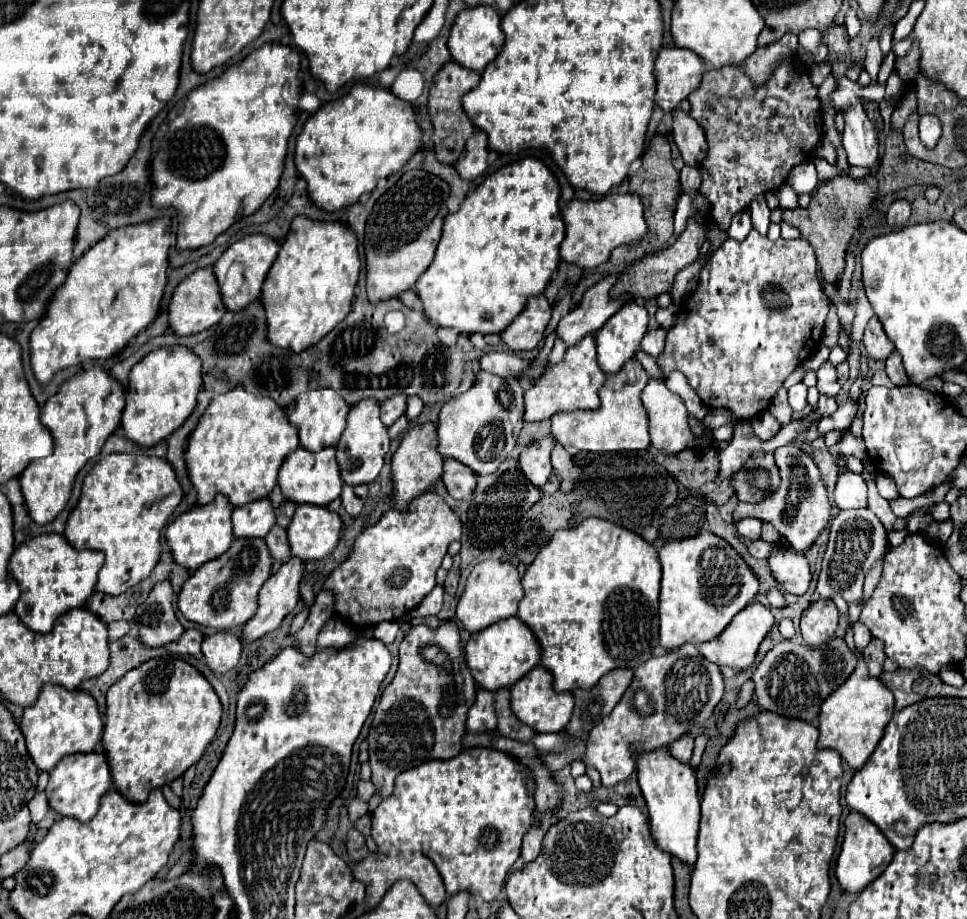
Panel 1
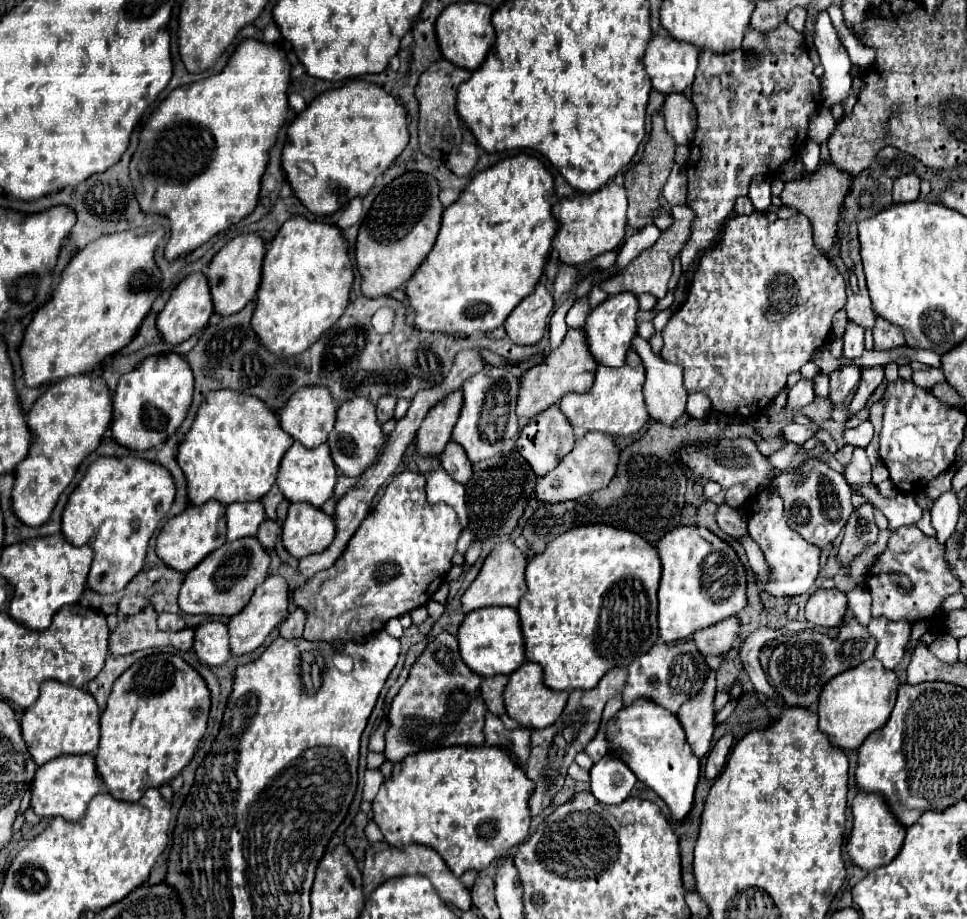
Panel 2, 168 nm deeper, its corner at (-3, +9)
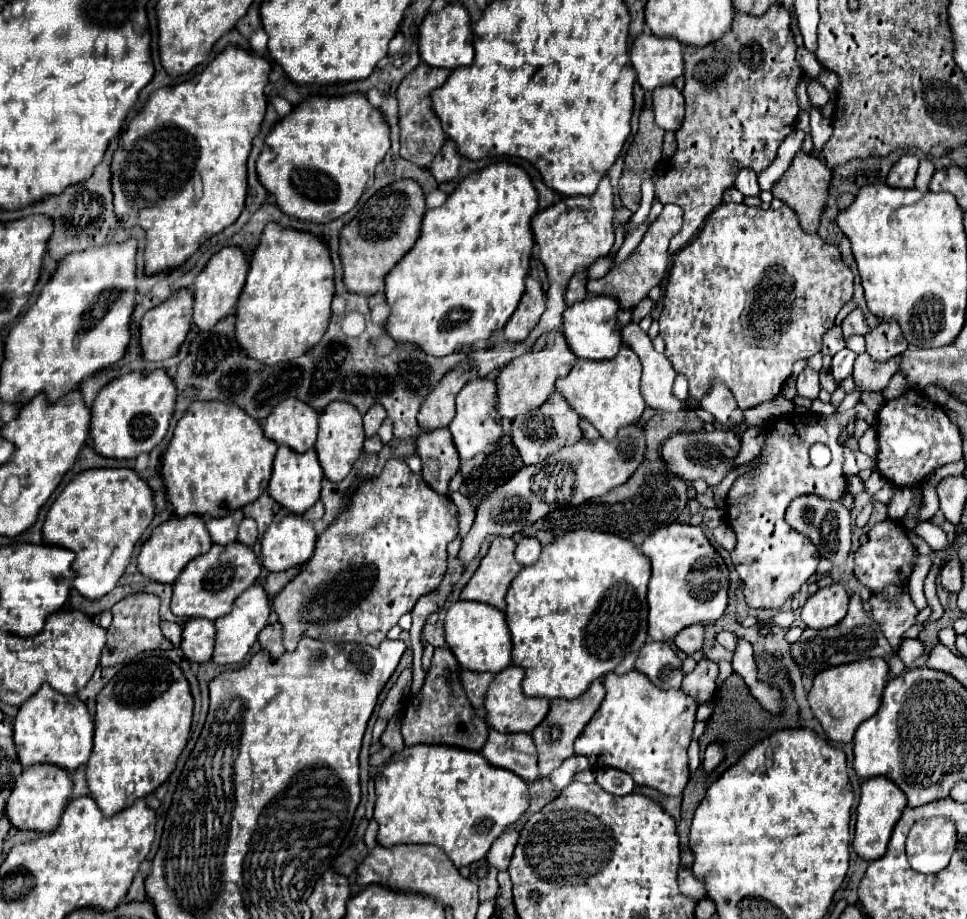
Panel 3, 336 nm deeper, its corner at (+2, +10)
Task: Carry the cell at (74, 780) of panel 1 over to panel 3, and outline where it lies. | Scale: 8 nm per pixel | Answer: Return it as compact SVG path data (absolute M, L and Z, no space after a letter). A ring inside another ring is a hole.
M37 764L37 766L25 768L19 780L15 780L15 788L7 798L5 816L9 818L11 826L17 830L35 830L35 832L49 834L59 826L59 820L67 806L67 798L71 790L73 790L71 774L63 768L57 768L51 764Z

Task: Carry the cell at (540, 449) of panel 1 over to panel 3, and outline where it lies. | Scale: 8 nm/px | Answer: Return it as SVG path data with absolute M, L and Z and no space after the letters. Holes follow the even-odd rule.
M553 392L541 408L531 410L525 416L517 416L511 424L511 438L521 454L521 460L525 464L539 464L547 456L555 454L559 448L581 440L583 430L579 426L579 420L581 420L579 414L573 412L573 408L567 404L567 400L563 400L563 396L559 392Z

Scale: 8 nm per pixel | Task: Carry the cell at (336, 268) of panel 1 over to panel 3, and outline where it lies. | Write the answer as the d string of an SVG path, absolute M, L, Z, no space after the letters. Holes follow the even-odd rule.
M269 222L261 234L259 246L253 252L251 268L235 308L235 338L239 346L261 364L281 364L307 354L325 334L331 318L331 300L335 296L333 288L333 264L327 246L309 232L297 232Z

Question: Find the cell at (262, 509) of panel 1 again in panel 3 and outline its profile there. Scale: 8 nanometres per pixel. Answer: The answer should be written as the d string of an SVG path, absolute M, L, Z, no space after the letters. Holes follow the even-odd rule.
M241 510L233 512L231 516L225 516L225 518L205 518L207 532L209 532L213 544L219 544L219 546L231 544L237 538L237 526L241 520L243 520Z

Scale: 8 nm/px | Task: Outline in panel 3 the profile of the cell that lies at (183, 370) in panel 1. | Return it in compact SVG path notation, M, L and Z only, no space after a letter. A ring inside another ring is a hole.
M165 370L149 374L129 372L111 380L91 404L89 438L97 454L115 460L131 460L143 452L151 452L165 436L175 408L175 384Z

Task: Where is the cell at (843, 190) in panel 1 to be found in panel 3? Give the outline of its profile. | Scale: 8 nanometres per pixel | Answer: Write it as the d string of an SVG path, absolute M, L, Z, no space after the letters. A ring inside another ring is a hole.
M799 150L797 156L793 158L789 170L773 184L771 194L795 210L795 214L801 222L801 228L805 232L817 232L819 218L825 208L825 200L827 200L827 192L829 192L829 182L831 182L831 170L825 166L825 162Z

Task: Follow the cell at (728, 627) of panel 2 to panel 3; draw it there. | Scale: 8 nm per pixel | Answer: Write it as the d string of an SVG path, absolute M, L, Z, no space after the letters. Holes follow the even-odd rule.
M695 624L695 626L685 628L683 632L679 632L679 636L675 636L673 644L675 644L681 652L685 652L687 656L691 656L691 654L695 654L695 652L701 650L701 646L703 646L703 636L705 636L705 628L703 628L701 624Z

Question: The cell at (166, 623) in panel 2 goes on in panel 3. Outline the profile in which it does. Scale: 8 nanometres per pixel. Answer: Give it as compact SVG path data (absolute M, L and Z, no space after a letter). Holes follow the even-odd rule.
M161 622L161 630L163 630L163 636L165 636L175 648L179 648L179 644L181 644L181 628L179 628L177 624L173 624L173 622Z

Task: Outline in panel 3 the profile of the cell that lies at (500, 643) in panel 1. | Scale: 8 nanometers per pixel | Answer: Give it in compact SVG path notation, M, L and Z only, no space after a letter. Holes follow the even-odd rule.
M457 600L447 608L445 616L445 642L465 670L497 674L511 664L511 634L505 614L489 604Z

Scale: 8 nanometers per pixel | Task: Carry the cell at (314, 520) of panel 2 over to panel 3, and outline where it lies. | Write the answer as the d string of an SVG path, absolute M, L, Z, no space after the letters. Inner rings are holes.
M301 516L271 522L261 538L261 566L267 572L285 572L305 564L315 550L317 534Z

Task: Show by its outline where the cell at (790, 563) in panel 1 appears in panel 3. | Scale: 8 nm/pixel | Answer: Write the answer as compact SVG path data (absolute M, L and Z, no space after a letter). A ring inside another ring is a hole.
M855 408L847 412L833 412L829 416L791 412L777 418L765 428L759 464L733 482L727 496L727 524L735 534L731 562L741 578L745 602L751 608L781 608L783 602L815 574L821 558L815 544L805 534L791 528L783 514L795 496L817 494L827 500L841 498L841 494L847 490L847 480L843 474L845 456L839 436L855 418ZM817 442L825 444L833 454L831 464L825 468L815 468L809 460L809 448Z

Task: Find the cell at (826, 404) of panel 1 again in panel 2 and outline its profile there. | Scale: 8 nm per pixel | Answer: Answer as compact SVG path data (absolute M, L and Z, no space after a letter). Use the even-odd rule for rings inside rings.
M840 367L830 373L830 401L834 405L840 405L846 401L850 391L856 387L860 379L860 369L858 367Z

